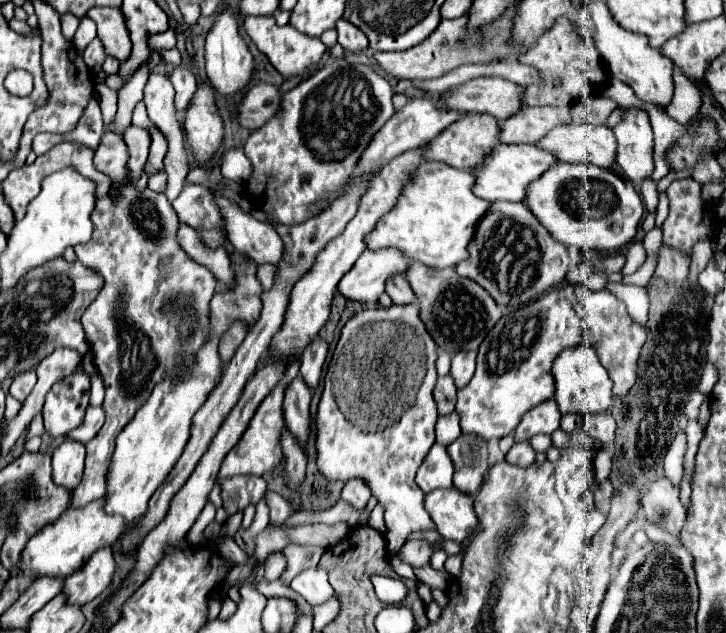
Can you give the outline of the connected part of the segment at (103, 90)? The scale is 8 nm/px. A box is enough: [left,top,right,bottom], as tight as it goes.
[95,84,117,126]

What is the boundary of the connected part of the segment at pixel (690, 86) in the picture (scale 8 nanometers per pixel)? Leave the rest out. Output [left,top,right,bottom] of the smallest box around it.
[667,67,702,124]

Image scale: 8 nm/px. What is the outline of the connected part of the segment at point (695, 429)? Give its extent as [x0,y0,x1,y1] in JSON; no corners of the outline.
[685,424,703,476]

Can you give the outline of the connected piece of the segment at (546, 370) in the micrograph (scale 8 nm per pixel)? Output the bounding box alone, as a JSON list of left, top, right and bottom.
[457,284,645,440]

